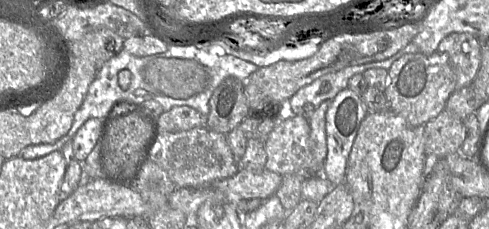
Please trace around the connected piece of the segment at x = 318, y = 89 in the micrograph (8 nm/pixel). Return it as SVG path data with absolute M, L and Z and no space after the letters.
M412 41L392 57L345 67L337 72L332 72L321 76L312 83L299 89L285 104L285 109L281 115L302 115L302 107L306 103L311 103L318 107L327 99L334 97L343 89L348 87L349 80L355 74L363 74L371 68L384 68L389 70L392 64L405 54L419 53L419 48Z

